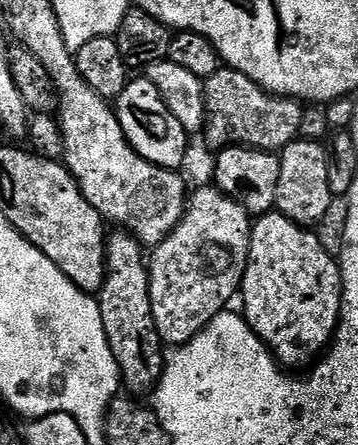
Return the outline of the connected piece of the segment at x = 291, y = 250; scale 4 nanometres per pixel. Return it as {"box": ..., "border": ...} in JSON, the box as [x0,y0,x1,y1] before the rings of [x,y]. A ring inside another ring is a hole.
{"box":[239,211,341,366],"border":[[[276,211],[262,214],[252,222],[250,253],[245,277],[241,283],[239,301],[245,304],[245,322],[272,349],[273,356],[282,366],[308,366],[330,348],[337,332],[337,323],[341,319],[341,266],[335,260],[334,254],[332,257],[325,250],[324,243],[306,226],[296,225],[294,221]]]}

